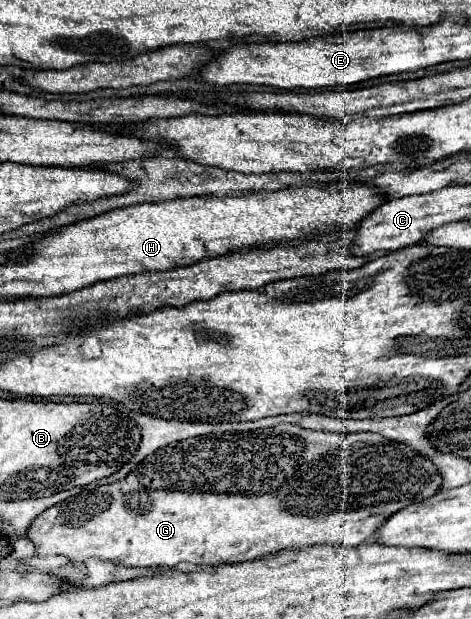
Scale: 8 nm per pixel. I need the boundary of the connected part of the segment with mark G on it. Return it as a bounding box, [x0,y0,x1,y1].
[25,418,441,570]

